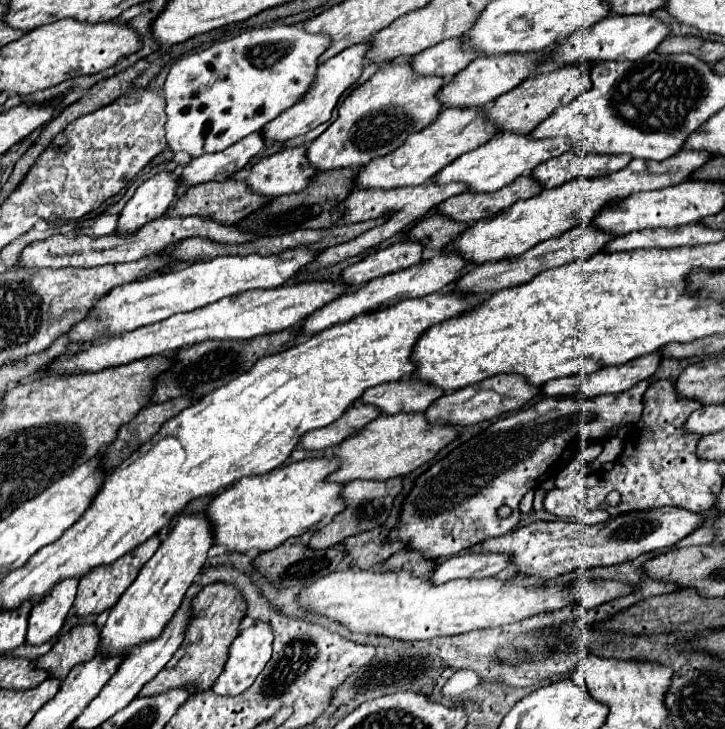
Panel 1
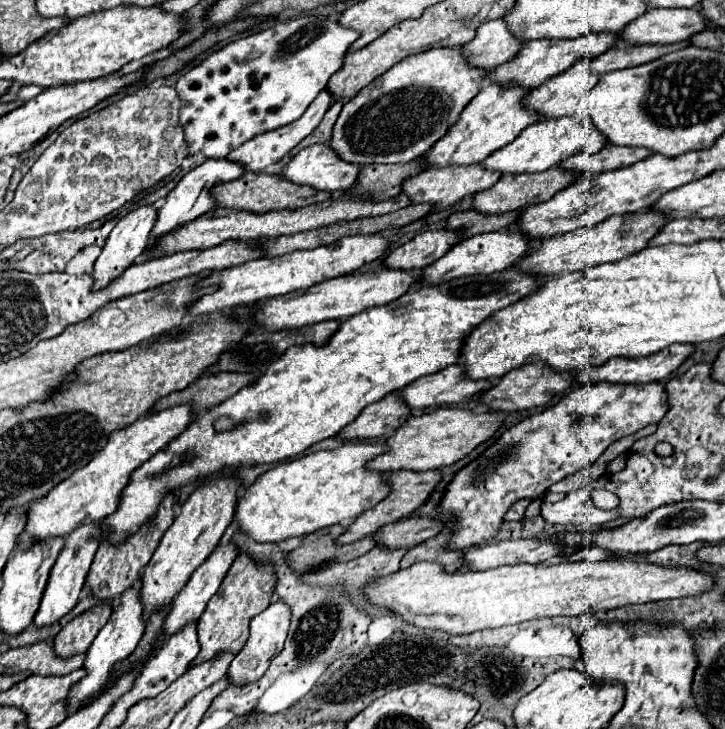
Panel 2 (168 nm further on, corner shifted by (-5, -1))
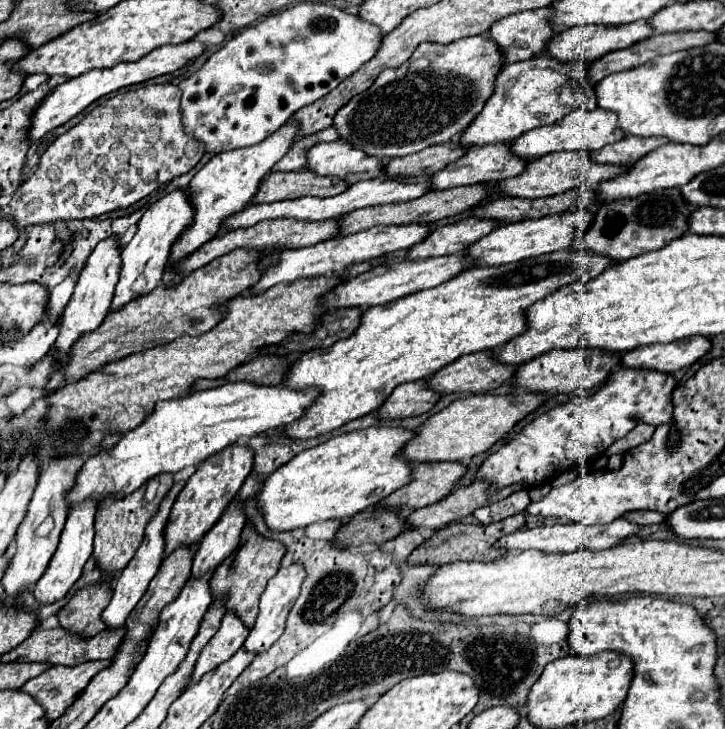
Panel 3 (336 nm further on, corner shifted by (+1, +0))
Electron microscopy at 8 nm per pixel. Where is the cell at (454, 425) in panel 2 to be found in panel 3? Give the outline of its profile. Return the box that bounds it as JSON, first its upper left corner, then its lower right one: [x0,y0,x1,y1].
[399,391,545,465]

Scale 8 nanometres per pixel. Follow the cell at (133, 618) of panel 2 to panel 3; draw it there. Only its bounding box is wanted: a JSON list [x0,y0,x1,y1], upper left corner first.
[101,483,185,631]

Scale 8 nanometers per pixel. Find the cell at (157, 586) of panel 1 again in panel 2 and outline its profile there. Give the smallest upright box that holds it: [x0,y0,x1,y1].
[141,474,241,620]

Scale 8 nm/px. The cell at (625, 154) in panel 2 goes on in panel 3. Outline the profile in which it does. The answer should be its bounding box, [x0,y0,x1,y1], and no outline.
[591,135,669,165]

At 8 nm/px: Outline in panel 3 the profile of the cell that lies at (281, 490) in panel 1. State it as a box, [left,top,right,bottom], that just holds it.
[255,427,413,531]

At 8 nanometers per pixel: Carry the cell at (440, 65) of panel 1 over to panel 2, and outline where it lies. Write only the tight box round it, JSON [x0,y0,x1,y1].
[463,18,523,70]

